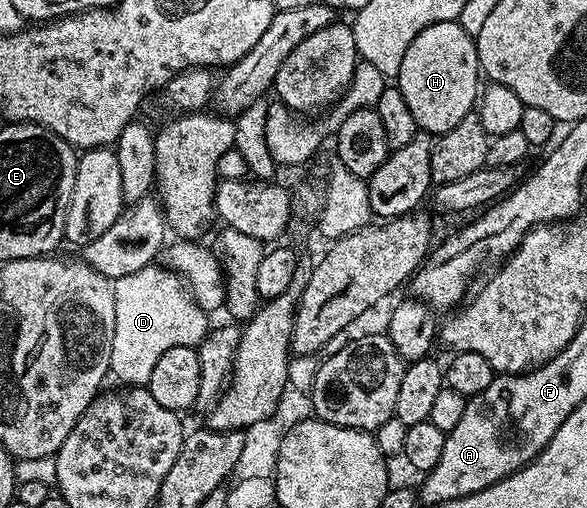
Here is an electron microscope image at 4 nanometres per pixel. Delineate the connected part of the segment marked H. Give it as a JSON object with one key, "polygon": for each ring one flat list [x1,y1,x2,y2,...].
{"polygon":[[460,22,436,23,427,29,423,29,419,33,419,37,415,37,415,41,411,41,411,45,407,45,407,53,403,53,403,65,399,65,399,73,395,76,395,86,403,93,403,97,407,100,407,105,411,109,411,113,415,117,418,128,422,131,429,132,430,135,436,137,447,133,451,129,455,129,455,125,459,125,459,121,463,121,463,117,467,117,474,110,475,104,479,99,479,86,477,87,477,75,479,79,479,68,477,65,477,44,474,36,468,35,462,29]]}

